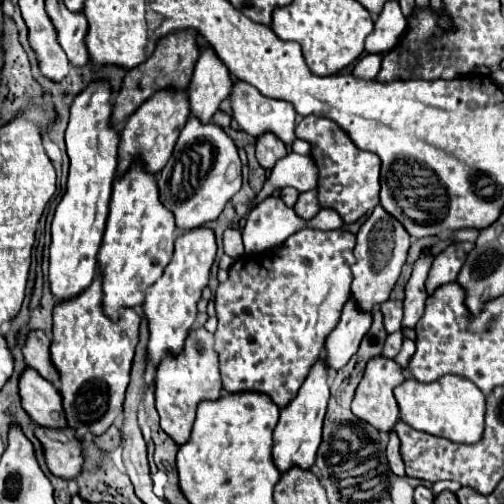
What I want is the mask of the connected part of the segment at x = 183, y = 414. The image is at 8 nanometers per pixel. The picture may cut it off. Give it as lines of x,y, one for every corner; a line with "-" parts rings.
205,328
191,330
181,354
165,356
157,366
155,374
155,400
159,412
160,426
177,442
185,444
191,434
195,420
195,408
201,400
215,400
221,396
221,372
217,352
213,348
213,334

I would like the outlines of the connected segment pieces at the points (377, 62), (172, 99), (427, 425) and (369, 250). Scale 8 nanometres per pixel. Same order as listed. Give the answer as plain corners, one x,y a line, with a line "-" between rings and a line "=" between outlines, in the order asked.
365,54
357,60
351,74
357,78
363,78
363,80
371,80
373,76
377,76
379,68
381,68
381,56
379,54
=
165,88
157,90
145,104
139,106
137,112
133,112
121,130
121,142
119,142
119,168
117,174
125,172
133,158
139,158
145,162
145,168
149,172
161,172
161,168
167,164
173,146
177,142
179,132
187,124
191,112
189,112
189,100
187,100
187,90
175,90
175,88
=
443,376
431,384
421,384
415,378
409,378
395,388
395,398
399,404
401,420
415,430
447,438
457,444
475,444
483,436
485,396
473,382
465,378
=
375,206
371,216
361,224
357,232
357,246
353,250
357,262
351,266
353,270
351,294
355,296
357,304
363,310
373,310
375,304
381,304
389,298
401,274
401,266
407,260
407,252
411,246
409,238
411,236
409,232
405,232
405,228
401,228
401,222
393,220
393,216
389,216
389,212
385,212
385,208
381,206

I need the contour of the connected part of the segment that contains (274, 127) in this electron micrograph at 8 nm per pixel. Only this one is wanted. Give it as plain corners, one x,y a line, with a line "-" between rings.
237,82
231,90
233,116
241,130
251,136
263,132
277,132
277,136
291,146
295,140
295,108
283,100
267,98
247,82

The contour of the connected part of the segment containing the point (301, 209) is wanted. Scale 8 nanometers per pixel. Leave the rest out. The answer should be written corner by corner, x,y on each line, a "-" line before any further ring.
307,190
307,192
299,194
299,200
297,200
297,204
293,206
293,210
295,210
295,214
301,216
303,220
313,218
313,216
321,210
319,200
317,200
317,190

